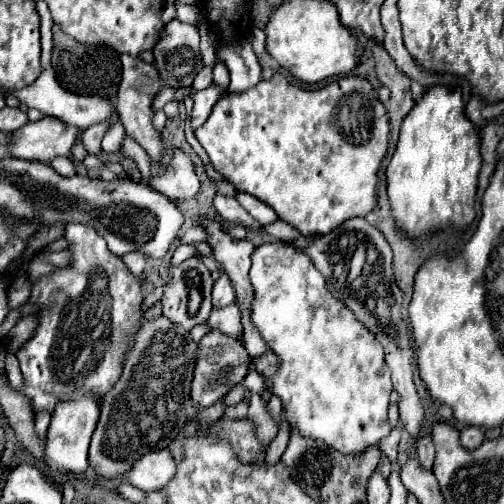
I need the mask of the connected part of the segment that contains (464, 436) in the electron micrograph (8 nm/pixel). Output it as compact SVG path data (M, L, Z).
M468 426L460 432L460 442L468 450L476 450L484 442L484 428L478 426Z

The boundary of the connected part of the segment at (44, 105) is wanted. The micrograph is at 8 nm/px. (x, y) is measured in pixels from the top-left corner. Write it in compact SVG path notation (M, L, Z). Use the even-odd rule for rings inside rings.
M48 66L30 86L26 86L22 90L16 90L10 95L18 98L20 102L24 102L28 108L38 108L42 114L56 116L56 118L64 120L66 124L74 124L80 130L86 130L92 124L104 122L104 120L108 120L108 116L114 114L112 106L110 106L110 102L106 98L100 98L100 96L78 96L78 94L72 94L72 92L64 90L56 82L56 72L54 72L52 66Z

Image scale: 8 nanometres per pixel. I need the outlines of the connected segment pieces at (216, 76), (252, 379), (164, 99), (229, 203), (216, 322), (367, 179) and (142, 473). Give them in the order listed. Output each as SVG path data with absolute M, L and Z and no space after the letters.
M218 62L218 64L214 66L212 84L218 86L218 88L228 88L228 68L226 68L222 62Z
M250 368L250 372L248 372L248 376L244 378L244 388L248 390L248 392L262 392L264 390L264 378L254 370L254 368Z
M162 86L162 88L160 88L160 92L156 94L156 100L152 102L152 110L154 110L154 112L156 112L156 110L162 110L162 108L172 100L172 94L174 94L174 90L172 90L172 88Z
M216 194L214 208L216 208L216 214L230 224L240 224L240 226L246 226L248 230L262 232L260 224L256 224L256 220L252 220L252 216L248 216L248 212L244 212L244 208L240 206L240 202L236 198Z
M230 304L226 308L214 308L210 318L206 320L206 326L210 330L220 330L224 334L236 336L240 340L242 336L242 324L240 324L240 310L236 304Z
M276 72L272 76L272 80L262 80L256 88L250 88L248 92L242 92L242 94L224 94L224 100L218 100L216 108L212 108L212 116L208 116L206 124L202 128L196 130L196 138L198 142L202 144L202 148L206 150L214 170L224 176L228 182L232 182L238 192L248 192L252 196L256 196L258 200L266 202L276 214L280 220L292 224L300 234L328 234L330 230L338 228L342 222L346 222L348 218L356 218L356 216L366 216L368 212L374 210L376 206L376 182L378 182L378 168L380 168L380 162L386 154L386 148L388 148L388 132L390 132L390 126L388 126L388 116L386 116L386 108L382 106L382 102L378 100L372 84L360 76L344 76L336 82L330 82L328 86L324 88L318 88L318 90L302 90L298 86L294 86L292 82L288 82L288 78L284 78L280 72Z
M162 448L160 452L148 452L148 456L142 456L134 464L132 472L126 474L126 480L144 492L150 492L164 488L172 480L174 472L176 464L172 460L172 454L168 448Z

